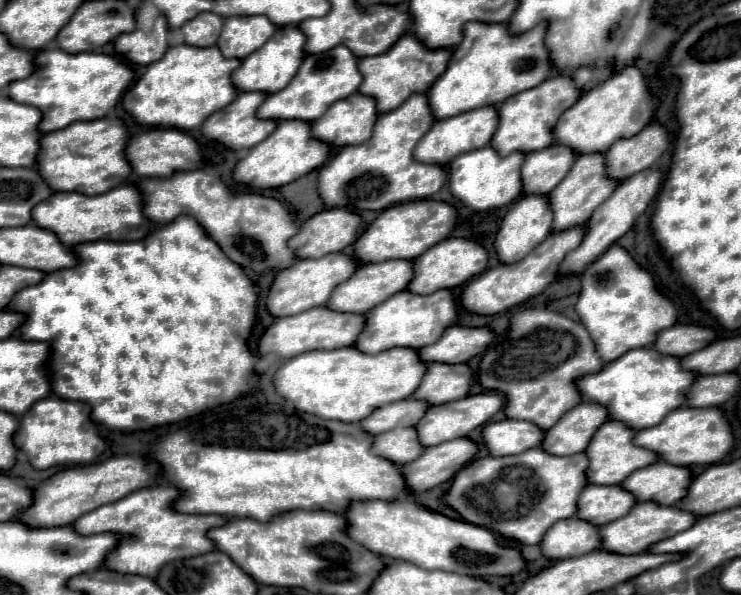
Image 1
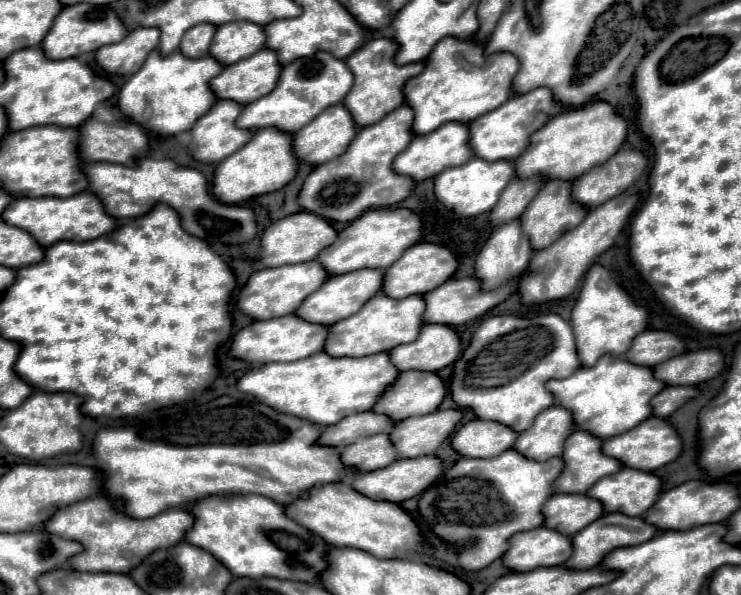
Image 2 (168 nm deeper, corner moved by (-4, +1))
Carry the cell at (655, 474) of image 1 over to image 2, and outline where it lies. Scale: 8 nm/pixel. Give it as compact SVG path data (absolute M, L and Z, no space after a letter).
M622 468L620 472L602 478L586 494L602 504L604 514L622 512L642 516L660 496L662 480L650 472Z

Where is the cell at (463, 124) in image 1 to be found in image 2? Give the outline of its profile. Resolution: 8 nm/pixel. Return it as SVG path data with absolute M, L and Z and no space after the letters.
M448 122L426 136L416 136L408 144L408 148L404 152L400 152L398 158L394 158L392 172L400 174L400 176L408 176L414 182L422 182L422 180L434 178L436 174L440 174L440 170L444 170L448 166L462 166L470 158L472 158L472 150L468 146L468 126L458 124L458 122Z

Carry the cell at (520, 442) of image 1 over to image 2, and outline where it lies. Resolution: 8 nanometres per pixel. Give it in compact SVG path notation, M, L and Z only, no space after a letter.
M470 420L456 428L450 446L464 458L494 458L506 452L514 438L516 432L502 424Z

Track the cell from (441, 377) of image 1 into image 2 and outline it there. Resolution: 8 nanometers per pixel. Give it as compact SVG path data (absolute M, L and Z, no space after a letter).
M408 370L400 372L396 382L388 384L384 394L372 406L372 412L388 416L390 422L400 422L410 416L436 412L446 396L446 386L434 372Z

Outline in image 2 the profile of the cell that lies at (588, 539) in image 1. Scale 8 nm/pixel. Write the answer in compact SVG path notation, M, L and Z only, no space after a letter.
M534 528L512 536L508 550L502 554L506 568L514 572L530 572L536 568L562 566L572 554L570 536L548 528Z

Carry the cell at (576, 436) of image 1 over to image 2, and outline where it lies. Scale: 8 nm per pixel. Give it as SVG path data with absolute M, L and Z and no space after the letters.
M554 404L548 410L542 410L534 418L534 424L516 436L512 450L524 454L524 458L548 460L562 452L562 444L572 432L572 414L562 406Z

